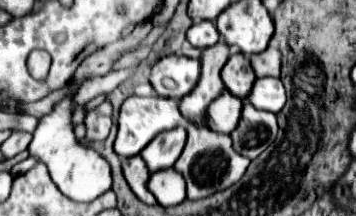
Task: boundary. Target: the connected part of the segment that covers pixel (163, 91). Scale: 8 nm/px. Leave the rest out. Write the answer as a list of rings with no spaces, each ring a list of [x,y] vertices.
[[[168,55],[154,63],[150,83],[162,97],[182,99],[188,95],[200,77],[200,61],[180,55]]]

